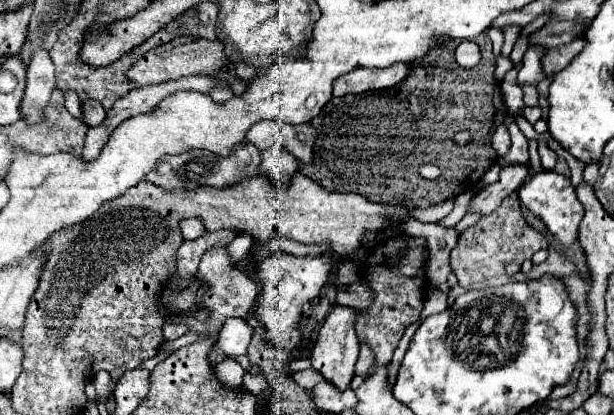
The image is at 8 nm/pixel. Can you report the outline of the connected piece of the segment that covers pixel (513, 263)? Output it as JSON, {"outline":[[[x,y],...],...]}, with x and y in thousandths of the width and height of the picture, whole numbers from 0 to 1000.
{"outline":[[[837,460],[818,484],[818,494],[805,513],[785,523],[779,542],[762,547],[746,571],[746,586],[733,610],[733,643],[746,682],[752,692],[762,692],[762,687],[785,682],[798,667],[821,663],[821,658],[831,667],[840,663],[847,653],[847,639],[857,624],[866,624],[873,605],[889,600],[889,595],[893,595],[893,581],[857,537],[850,504],[847,504],[844,465]]]}

